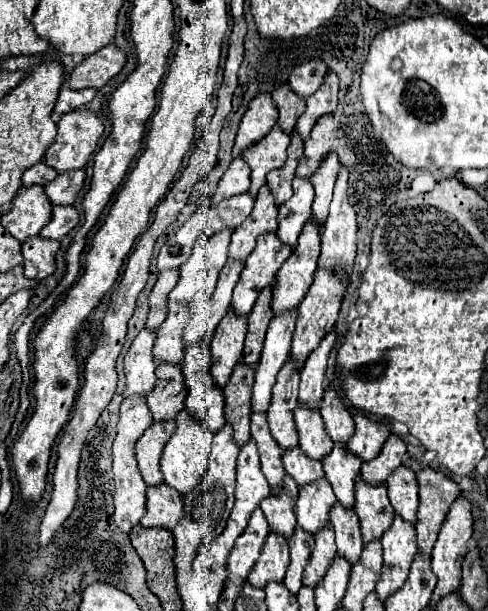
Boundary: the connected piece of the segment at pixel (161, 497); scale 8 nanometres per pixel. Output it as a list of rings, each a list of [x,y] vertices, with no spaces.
[[[166,483],[148,487],[146,491],[146,515],[142,517],[142,527],[158,527],[158,529],[174,529],[182,519],[184,501]]]

